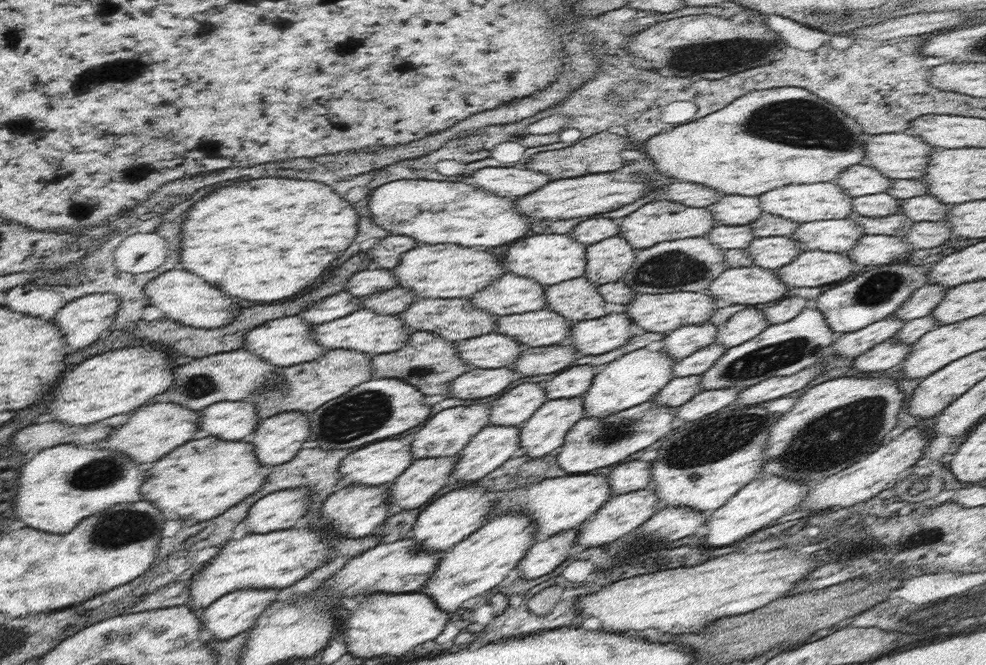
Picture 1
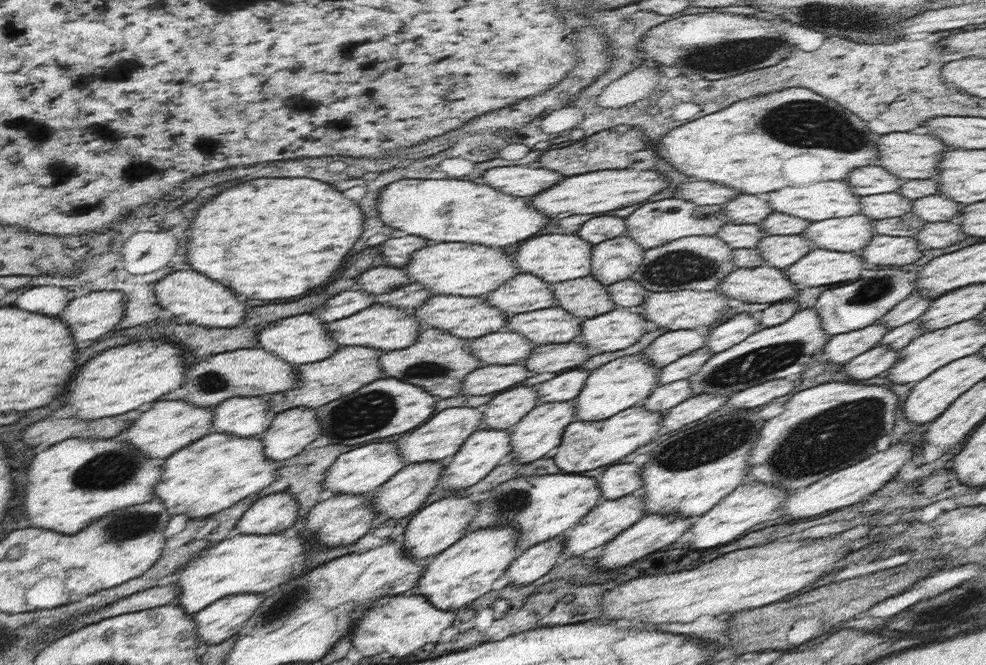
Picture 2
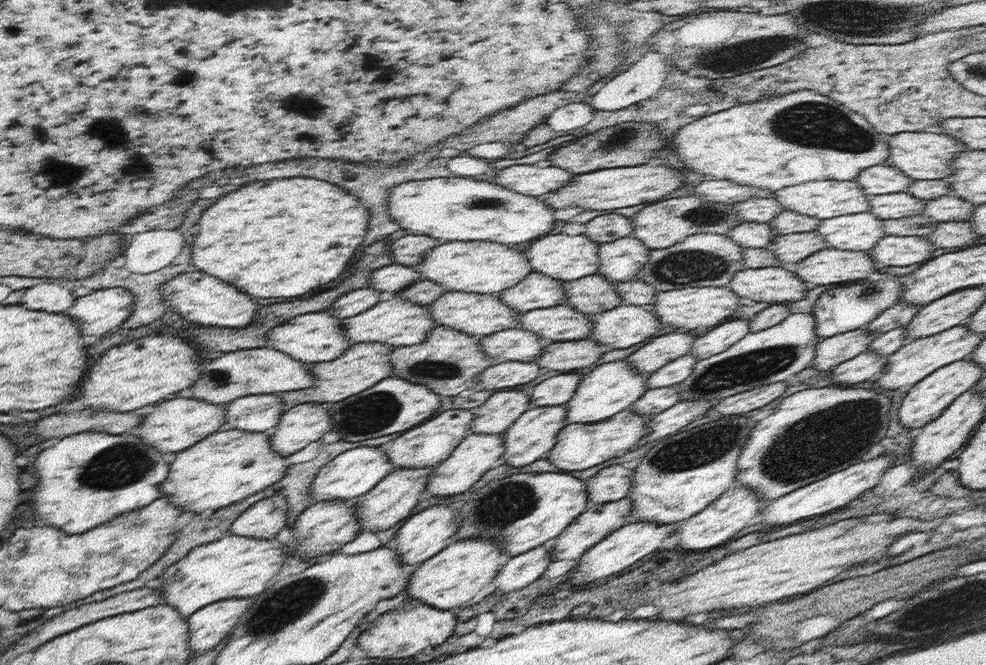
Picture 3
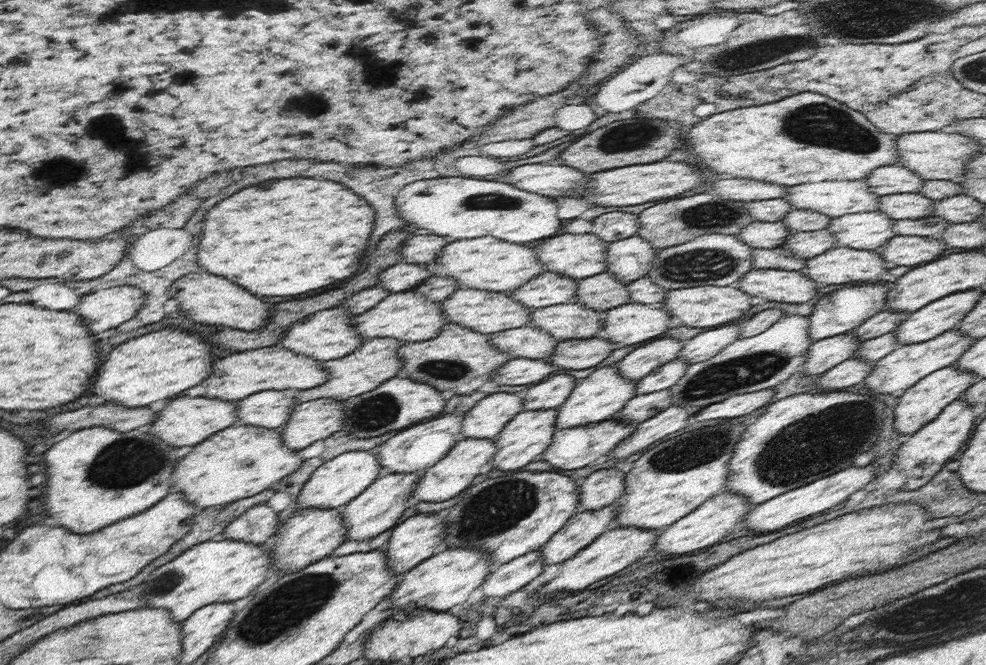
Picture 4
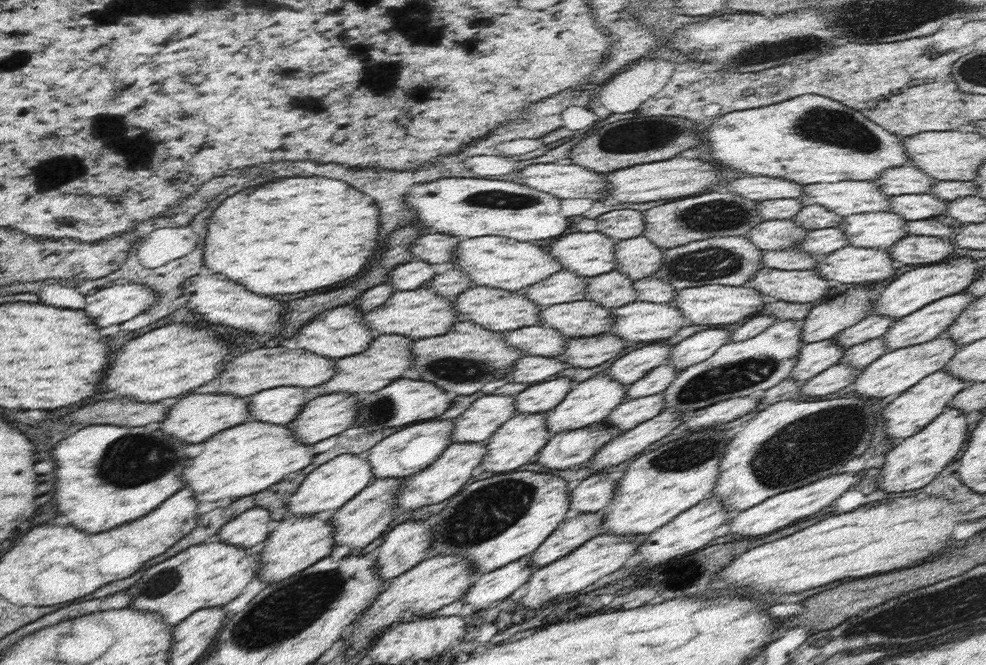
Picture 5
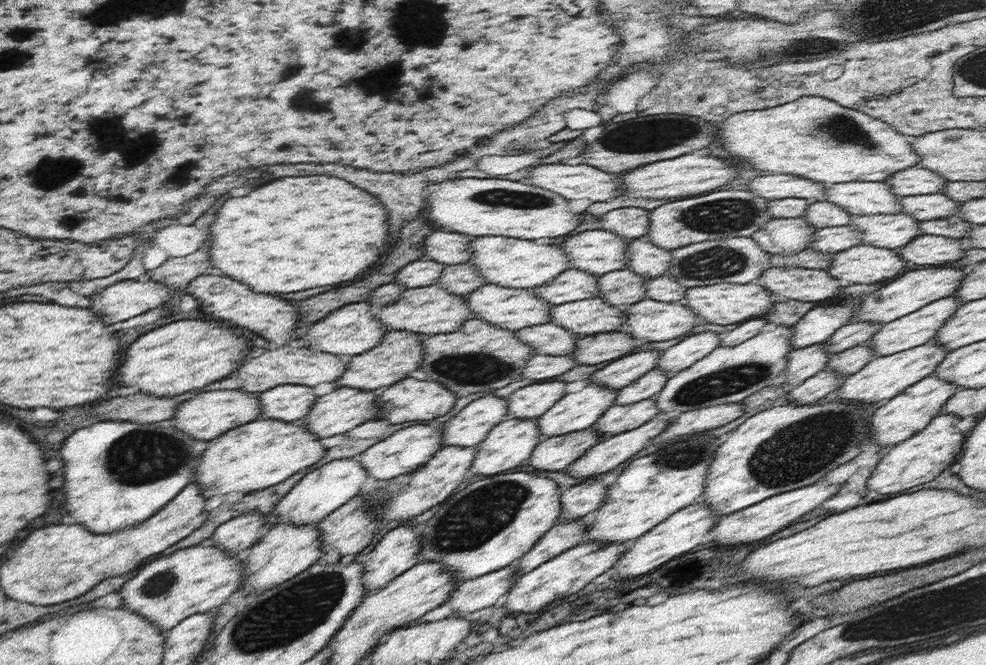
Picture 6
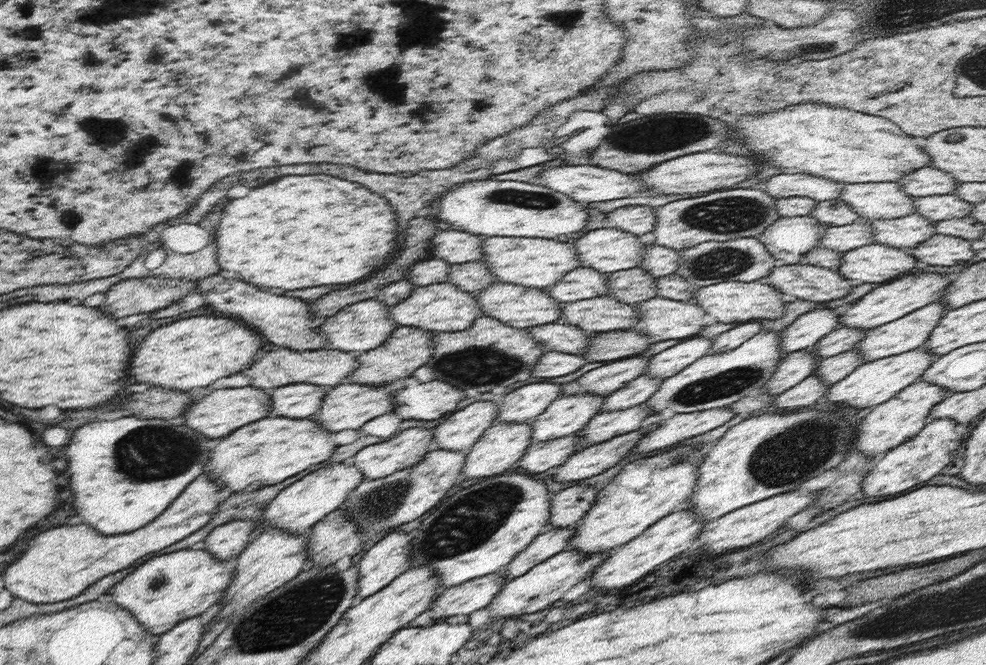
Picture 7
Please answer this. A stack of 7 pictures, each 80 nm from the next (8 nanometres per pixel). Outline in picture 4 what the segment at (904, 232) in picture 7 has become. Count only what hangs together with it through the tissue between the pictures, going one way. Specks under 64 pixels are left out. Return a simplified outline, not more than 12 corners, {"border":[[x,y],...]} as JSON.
{"border":[[880,211],[830,219],[836,247],[880,250],[895,234]]}

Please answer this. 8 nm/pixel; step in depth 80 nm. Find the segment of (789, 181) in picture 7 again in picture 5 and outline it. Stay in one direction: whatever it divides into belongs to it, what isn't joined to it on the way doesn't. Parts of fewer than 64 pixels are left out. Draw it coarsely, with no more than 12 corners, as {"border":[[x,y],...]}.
{"border":[[744,176],[730,191],[750,200],[800,199],[804,185]]}

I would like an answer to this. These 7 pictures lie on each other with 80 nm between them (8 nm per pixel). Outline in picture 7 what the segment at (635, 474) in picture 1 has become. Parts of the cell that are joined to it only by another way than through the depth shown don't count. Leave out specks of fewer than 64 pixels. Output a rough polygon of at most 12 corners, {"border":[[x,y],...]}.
{"border":[[597,486],[555,493],[545,530],[576,526],[593,506]]}

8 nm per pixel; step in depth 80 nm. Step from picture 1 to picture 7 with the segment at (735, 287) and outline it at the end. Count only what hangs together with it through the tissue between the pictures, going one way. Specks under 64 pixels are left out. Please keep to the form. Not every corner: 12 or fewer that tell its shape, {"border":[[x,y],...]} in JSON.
{"border":[[778,264],[768,276],[781,294],[828,302],[853,282],[813,264]]}

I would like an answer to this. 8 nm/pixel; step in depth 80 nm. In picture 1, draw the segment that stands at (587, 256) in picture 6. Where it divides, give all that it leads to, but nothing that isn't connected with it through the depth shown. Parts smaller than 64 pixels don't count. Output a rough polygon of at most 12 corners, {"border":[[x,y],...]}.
{"border":[[569,234],[515,240],[508,273],[544,287],[585,273],[587,247]]}

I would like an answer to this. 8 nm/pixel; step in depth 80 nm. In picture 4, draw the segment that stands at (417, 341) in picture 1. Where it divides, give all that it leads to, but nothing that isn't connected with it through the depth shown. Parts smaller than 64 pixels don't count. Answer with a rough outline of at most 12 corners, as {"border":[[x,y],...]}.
{"border":[[444,324],[399,348],[410,380],[470,394],[509,361],[488,334]]}

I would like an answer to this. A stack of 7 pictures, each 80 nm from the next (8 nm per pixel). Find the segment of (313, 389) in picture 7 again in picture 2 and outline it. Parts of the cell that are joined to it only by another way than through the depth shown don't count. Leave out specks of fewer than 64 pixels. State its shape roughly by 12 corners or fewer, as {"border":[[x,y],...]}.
{"border":[[267,396],[233,397],[214,409],[211,430],[262,436]]}

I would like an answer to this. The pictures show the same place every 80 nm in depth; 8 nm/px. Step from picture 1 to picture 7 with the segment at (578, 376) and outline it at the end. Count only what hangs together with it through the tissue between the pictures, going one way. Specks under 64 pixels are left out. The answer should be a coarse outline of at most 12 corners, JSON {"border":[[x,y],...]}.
{"border":[[534,382],[502,395],[492,424],[532,424],[561,397]]}

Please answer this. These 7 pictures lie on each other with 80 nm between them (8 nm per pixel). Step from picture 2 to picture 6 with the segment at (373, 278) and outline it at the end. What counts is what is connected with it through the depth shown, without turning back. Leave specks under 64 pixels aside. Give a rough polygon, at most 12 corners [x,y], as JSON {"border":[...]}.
{"border":[[414,259],[394,280],[408,289],[438,284],[442,265]]}

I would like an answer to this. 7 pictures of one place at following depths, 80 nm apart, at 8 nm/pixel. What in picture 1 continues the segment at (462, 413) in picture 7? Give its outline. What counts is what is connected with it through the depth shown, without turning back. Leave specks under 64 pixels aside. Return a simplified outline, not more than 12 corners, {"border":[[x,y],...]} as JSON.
{"border":[[528,382],[490,404],[490,424],[520,426],[547,401]]}

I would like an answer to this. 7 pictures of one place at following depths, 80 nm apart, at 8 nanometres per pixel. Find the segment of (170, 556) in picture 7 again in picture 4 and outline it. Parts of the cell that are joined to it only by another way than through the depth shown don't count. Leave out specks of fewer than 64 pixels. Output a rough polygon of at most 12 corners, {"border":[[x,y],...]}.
{"border":[[195,544],[132,588],[184,622],[253,594],[271,550]]}

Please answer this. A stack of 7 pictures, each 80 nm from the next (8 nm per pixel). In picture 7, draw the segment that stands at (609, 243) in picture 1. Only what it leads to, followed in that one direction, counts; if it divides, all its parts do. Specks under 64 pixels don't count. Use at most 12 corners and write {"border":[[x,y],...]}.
{"border":[[645,246],[639,266],[657,279],[674,273],[681,251]]}

